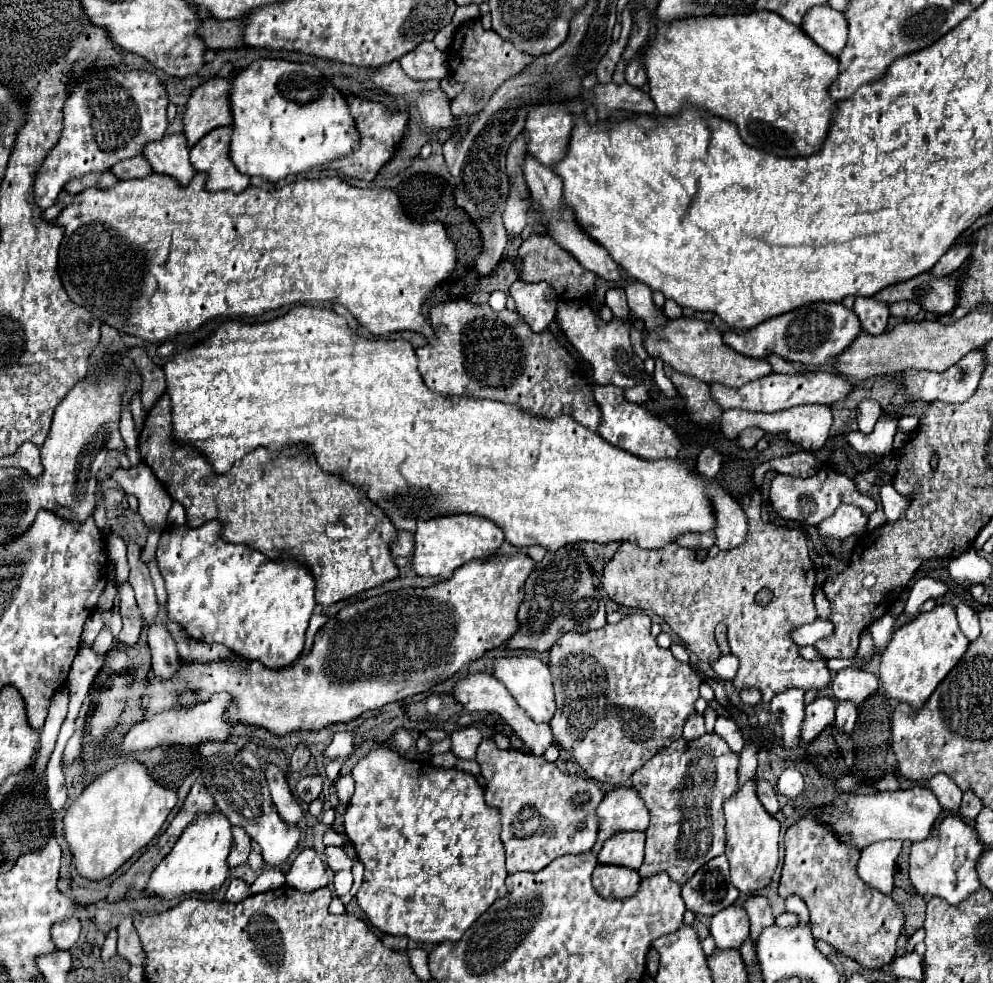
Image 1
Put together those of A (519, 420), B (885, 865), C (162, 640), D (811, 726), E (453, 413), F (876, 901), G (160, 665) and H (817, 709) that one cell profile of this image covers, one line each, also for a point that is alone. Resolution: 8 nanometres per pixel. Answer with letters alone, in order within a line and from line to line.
A E
B
C G
D H
F

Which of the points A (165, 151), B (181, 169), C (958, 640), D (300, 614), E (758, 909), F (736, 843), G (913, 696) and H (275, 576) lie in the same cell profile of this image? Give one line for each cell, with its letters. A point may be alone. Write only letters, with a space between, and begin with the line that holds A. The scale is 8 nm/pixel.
A B
C G
D H
E
F

